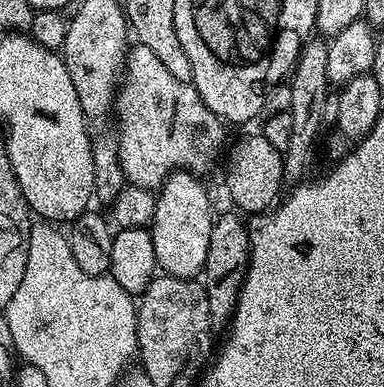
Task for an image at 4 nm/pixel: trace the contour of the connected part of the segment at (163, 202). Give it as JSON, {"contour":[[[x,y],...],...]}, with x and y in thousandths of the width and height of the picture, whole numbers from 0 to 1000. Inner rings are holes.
{"contour":[[[456,444],[422,473],[406,501],[401,563],[385,592],[411,685],[448,716],[513,721],[534,693],[560,556],[547,553],[547,512],[513,468],[523,470],[503,447]]]}

